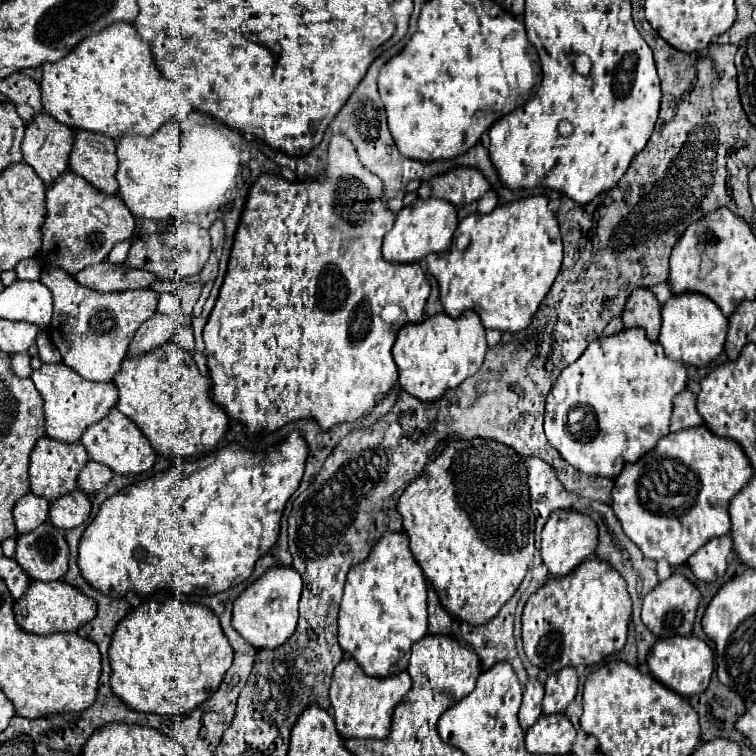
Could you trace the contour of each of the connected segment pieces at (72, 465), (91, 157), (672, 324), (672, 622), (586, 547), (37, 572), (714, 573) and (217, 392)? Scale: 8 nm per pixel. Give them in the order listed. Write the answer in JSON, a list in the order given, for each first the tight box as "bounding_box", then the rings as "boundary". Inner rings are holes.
[{"bounding_box":[29,437,89,501],"boundary":[[[43,437],[37,441],[35,449],[31,451],[31,463],[29,463],[29,485],[31,493],[37,497],[45,497],[47,501],[55,501],[63,497],[65,493],[71,493],[77,487],[77,477],[81,469],[87,465],[89,455],[87,449],[81,443],[61,443],[49,437]]]},{"bounding_box":[69,131,117,195],"boundary":[[[77,131],[69,169],[107,195],[117,195],[115,141],[107,135]]]},{"bounding_box":[659,293,729,367],"boundary":[[[699,293],[673,295],[663,305],[661,313],[663,313],[663,325],[659,333],[659,343],[663,345],[669,359],[691,367],[705,367],[723,353],[729,321],[721,313],[721,309],[705,295]]]},{"bounding_box":[641,575,701,637],"boundary":[[[671,575],[669,579],[661,581],[657,589],[647,593],[643,601],[641,619],[657,637],[675,637],[675,635],[691,635],[693,621],[697,615],[697,607],[701,601],[699,589],[683,575]]]},{"bounding_box":[541,509,597,577],"boundary":[[[559,509],[551,513],[541,533],[541,559],[547,565],[549,573],[555,577],[571,573],[579,563],[583,563],[587,557],[595,553],[595,547],[597,547],[597,525],[591,517],[581,515],[577,511]]]},{"bounding_box":[15,521,69,581],"boundary":[[[49,521],[39,525],[33,533],[17,537],[15,561],[35,581],[57,581],[57,579],[61,579],[67,573],[67,557],[69,557],[69,547],[67,547],[65,535],[61,533],[61,529],[55,529]]]},{"bounding_box":[687,535,733,581],"boundary":[[[729,535],[713,537],[707,545],[703,545],[699,551],[693,553],[693,557],[687,559],[687,565],[701,581],[717,581],[723,577],[727,569],[727,557],[731,553],[733,541]]]},{"bounding_box":[203,135,431,437],"boundary":[[[333,135],[329,143],[329,167],[325,173],[325,181],[301,180],[290,182],[277,175],[261,175],[257,183],[251,187],[245,211],[241,215],[241,223],[235,235],[235,243],[231,249],[229,269],[223,281],[223,287],[219,291],[217,303],[209,315],[209,321],[203,329],[205,339],[205,353],[207,353],[207,367],[211,373],[211,399],[215,405],[227,411],[229,417],[245,425],[247,437],[255,437],[261,433],[273,433],[279,427],[287,425],[289,421],[299,419],[313,419],[319,429],[329,431],[335,425],[341,423],[353,423],[373,411],[373,407],[389,393],[389,389],[397,381],[397,365],[391,355],[391,347],[395,343],[395,337],[399,329],[405,323],[421,323],[425,319],[423,309],[425,301],[431,293],[431,285],[421,269],[419,263],[411,265],[395,265],[383,261],[381,255],[381,243],[385,233],[391,229],[395,215],[387,209],[387,203],[381,199],[381,181],[373,173],[367,173],[363,165],[359,165],[359,159],[355,157],[355,147],[347,137]],[[387,307],[387,323],[381,317],[381,311]]]}]

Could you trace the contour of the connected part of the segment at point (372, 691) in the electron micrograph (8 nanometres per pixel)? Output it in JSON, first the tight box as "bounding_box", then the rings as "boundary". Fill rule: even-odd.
{"bounding_box":[331,657,411,739],"boundary":[[[345,657],[333,673],[331,681],[331,707],[337,731],[343,739],[385,739],[391,733],[391,717],[393,709],[401,703],[405,693],[411,689],[411,677],[407,671],[399,675],[391,675],[385,679],[369,677],[363,673],[363,669],[357,665],[353,657]]]}

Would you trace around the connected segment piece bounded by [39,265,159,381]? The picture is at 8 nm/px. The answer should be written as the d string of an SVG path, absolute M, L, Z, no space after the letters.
M45 265L41 279L53 293L53 319L47 327L47 335L61 351L63 363L89 381L113 381L119 365L127 353L127 347L143 321L157 313L159 293L153 289L131 289L115 293L99 293L83 289L73 277L67 277L63 269Z

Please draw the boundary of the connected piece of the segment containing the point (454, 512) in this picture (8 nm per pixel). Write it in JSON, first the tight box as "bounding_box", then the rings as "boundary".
{"bounding_box":[397,439,535,625],"boundary":[[[491,439],[449,443],[421,477],[405,489],[397,509],[419,567],[433,583],[441,607],[451,617],[471,625],[485,625],[515,595],[535,553],[535,517],[529,507],[527,469],[511,447]]]}

